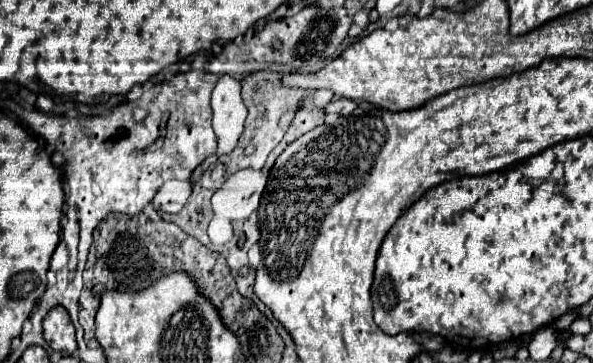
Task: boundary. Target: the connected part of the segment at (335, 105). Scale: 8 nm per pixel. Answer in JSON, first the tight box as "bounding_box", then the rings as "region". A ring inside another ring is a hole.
{"bounding_box":[325,99,357,115],"region":[[[333,99],[327,107],[325,107],[325,113],[337,113],[337,115],[349,115],[353,109],[357,107],[355,101],[349,101],[349,99]]]}

